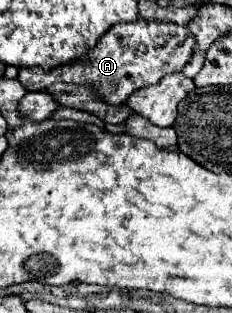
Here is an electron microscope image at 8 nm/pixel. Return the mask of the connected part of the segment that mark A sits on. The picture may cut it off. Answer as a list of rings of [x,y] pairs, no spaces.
[[[136,19],[132,23],[116,23],[110,27],[100,43],[88,51],[86,61],[78,59],[76,63],[56,67],[52,71],[42,71],[40,67],[22,67],[18,73],[18,81],[24,85],[26,91],[42,91],[50,83],[64,81],[74,85],[88,85],[92,87],[94,95],[102,97],[108,105],[122,105],[134,91],[142,89],[144,85],[158,83],[164,75],[182,71],[194,51],[194,37],[186,27],[176,23],[160,23],[160,21],[146,21]]]

